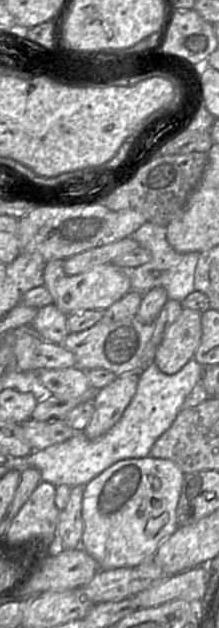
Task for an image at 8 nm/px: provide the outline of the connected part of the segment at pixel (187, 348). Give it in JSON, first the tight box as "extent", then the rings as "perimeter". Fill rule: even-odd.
{"extent":[153,308,201,375],"perimeter":[[[183,308],[156,348],[153,362],[163,373],[174,375],[193,359],[201,338],[201,314]]]}

